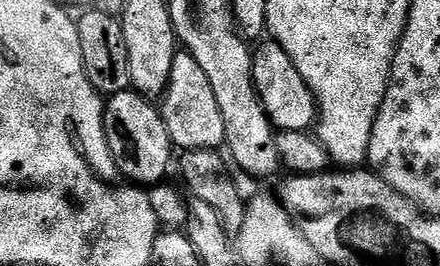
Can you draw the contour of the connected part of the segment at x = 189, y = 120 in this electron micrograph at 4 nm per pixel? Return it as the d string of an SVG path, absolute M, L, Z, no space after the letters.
M182 50L176 51L173 58L167 91L161 100L161 111L169 130L169 138L176 149L218 149L226 141L225 118L221 118L221 106L217 106L213 86L209 86L205 70L201 70L201 66L193 62L191 55Z

